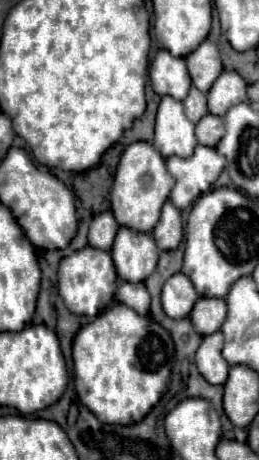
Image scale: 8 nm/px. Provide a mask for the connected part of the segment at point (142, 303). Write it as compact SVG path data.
M121 282L119 288L117 288L115 298L117 298L121 304L127 304L127 306L133 308L135 312L139 312L141 316L147 316L147 314L149 314L151 296L149 296L145 284L127 284L127 282Z

